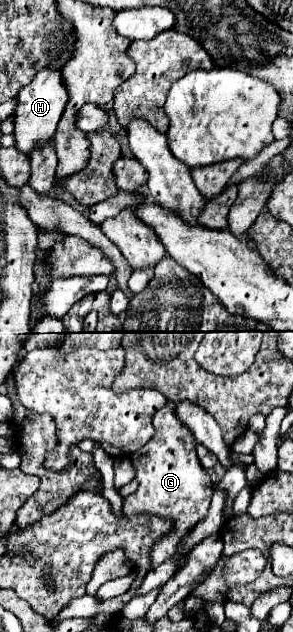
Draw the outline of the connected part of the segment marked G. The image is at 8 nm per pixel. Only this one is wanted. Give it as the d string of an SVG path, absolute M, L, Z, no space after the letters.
M169 401L163 409L153 415L155 435L133 455L129 455L131 465L135 469L135 479L139 483L137 491L123 501L123 513L127 517L133 515L155 515L159 519L167 519L173 527L161 535L149 551L151 569L157 569L161 563L175 559L181 541L189 535L189 531L207 517L211 495L213 495L213 481L209 473L199 465L195 453L195 439L191 431L187 431L173 413L173 403Z

